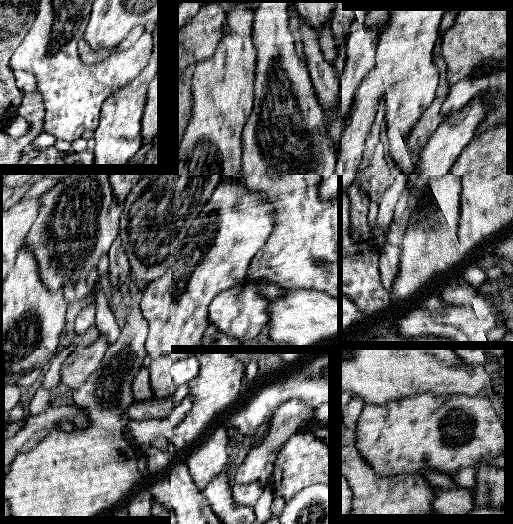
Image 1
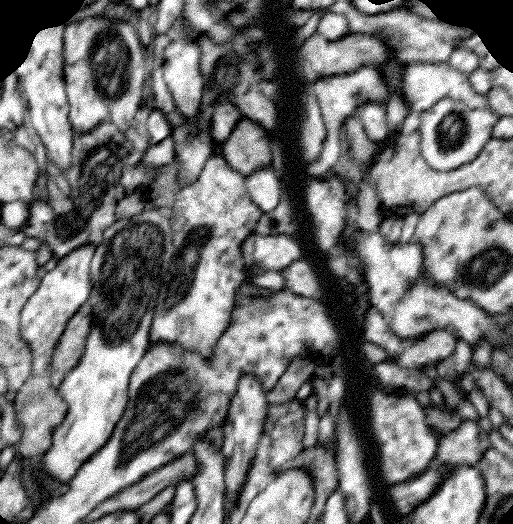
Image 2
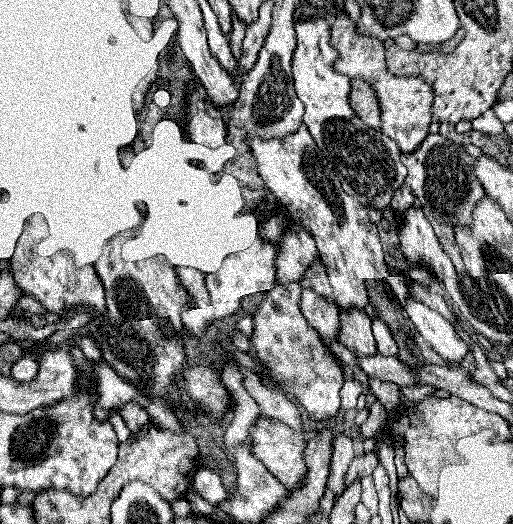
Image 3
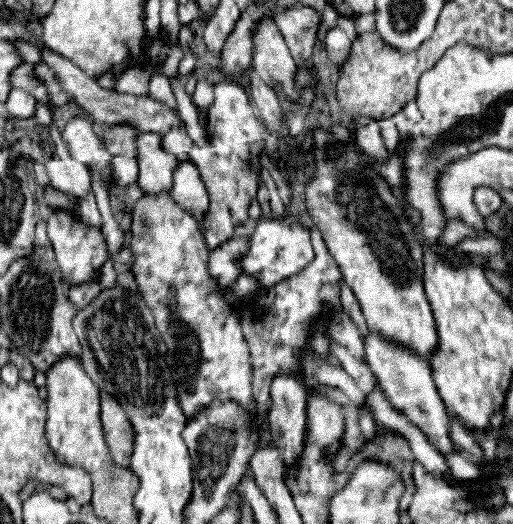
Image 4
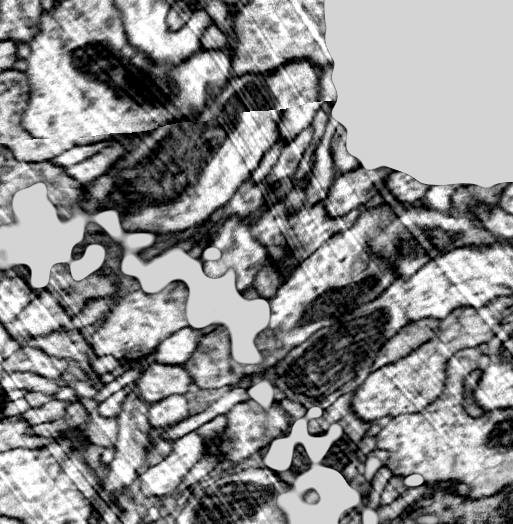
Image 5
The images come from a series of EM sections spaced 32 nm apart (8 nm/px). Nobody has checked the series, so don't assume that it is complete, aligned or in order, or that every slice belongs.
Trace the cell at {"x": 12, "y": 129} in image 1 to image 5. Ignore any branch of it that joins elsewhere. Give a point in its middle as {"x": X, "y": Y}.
{"x": 396, "y": 485}

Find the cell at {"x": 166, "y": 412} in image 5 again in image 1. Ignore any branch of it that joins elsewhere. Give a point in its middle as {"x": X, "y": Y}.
{"x": 143, "y": 389}

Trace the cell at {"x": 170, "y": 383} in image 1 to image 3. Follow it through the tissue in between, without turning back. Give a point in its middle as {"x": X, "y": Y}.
{"x": 356, "y": 333}

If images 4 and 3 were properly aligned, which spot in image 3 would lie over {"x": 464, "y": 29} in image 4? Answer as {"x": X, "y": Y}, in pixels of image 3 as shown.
{"x": 81, "y": 511}

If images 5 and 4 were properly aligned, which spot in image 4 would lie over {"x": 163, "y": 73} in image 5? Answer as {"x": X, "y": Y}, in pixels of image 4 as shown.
{"x": 440, "y": 174}

